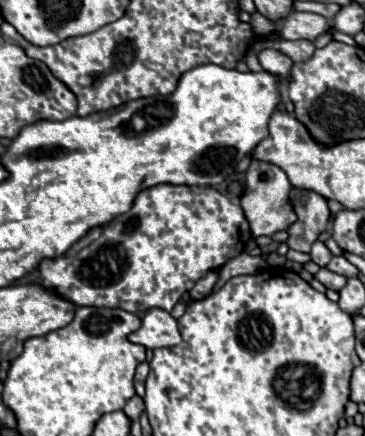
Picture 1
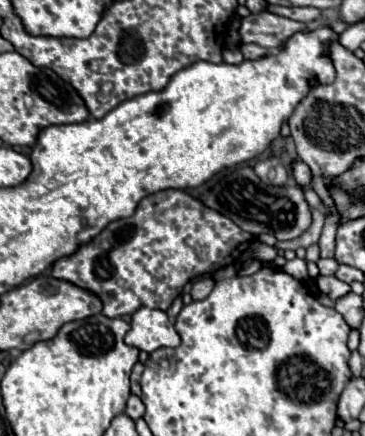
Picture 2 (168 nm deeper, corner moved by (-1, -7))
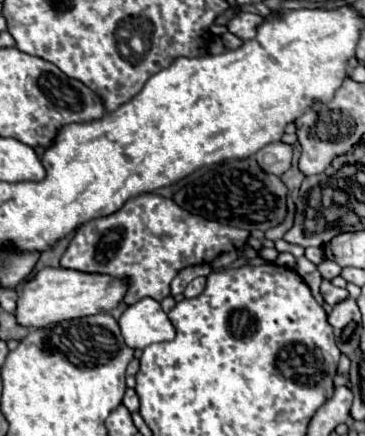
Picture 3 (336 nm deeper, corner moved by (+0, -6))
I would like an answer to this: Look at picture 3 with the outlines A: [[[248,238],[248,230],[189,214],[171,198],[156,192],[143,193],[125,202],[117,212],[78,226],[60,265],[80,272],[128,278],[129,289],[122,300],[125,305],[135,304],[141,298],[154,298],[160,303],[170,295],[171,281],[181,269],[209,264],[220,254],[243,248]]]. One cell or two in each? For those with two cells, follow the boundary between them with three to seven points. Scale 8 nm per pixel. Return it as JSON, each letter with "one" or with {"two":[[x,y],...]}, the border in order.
{"A":"one"}

